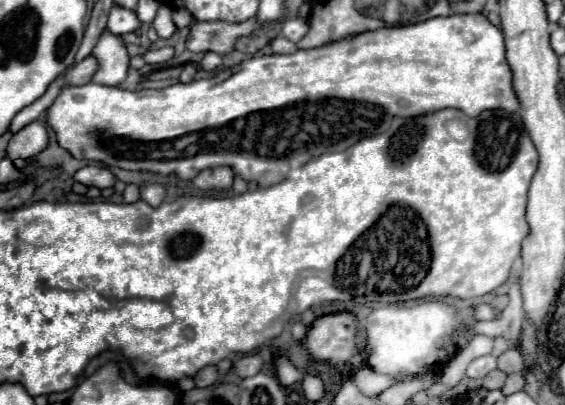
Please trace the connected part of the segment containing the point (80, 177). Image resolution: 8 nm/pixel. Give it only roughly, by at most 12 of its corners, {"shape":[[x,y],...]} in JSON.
{"shape":[[82,167],[74,179],[86,187],[112,187],[106,167]]}

